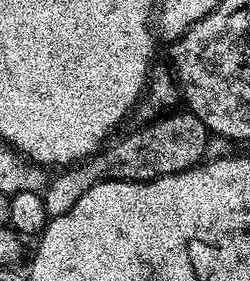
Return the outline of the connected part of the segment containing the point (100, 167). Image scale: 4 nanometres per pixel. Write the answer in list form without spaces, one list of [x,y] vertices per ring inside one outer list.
[[[186,110],[180,112],[170,113],[169,118],[157,120],[119,140],[117,138],[94,156],[56,173],[42,193],[48,217],[67,214],[86,190],[101,181],[151,181],[195,167],[206,157],[211,133],[196,115]]]

